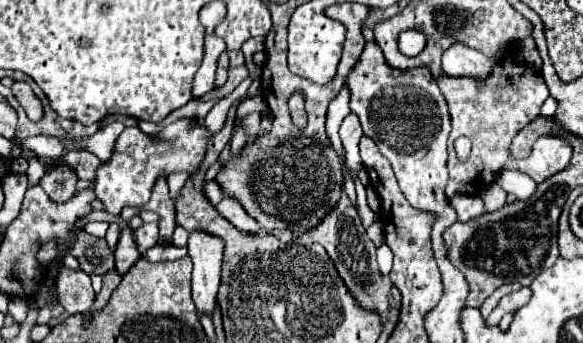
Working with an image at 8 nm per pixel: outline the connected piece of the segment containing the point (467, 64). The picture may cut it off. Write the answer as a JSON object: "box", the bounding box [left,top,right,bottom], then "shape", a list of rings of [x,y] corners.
{"box":[443,43,495,83],"shape":[[[455,43],[443,55],[443,71],[451,77],[471,77],[481,83],[489,75],[495,61],[495,57],[487,57],[471,47]]]}

